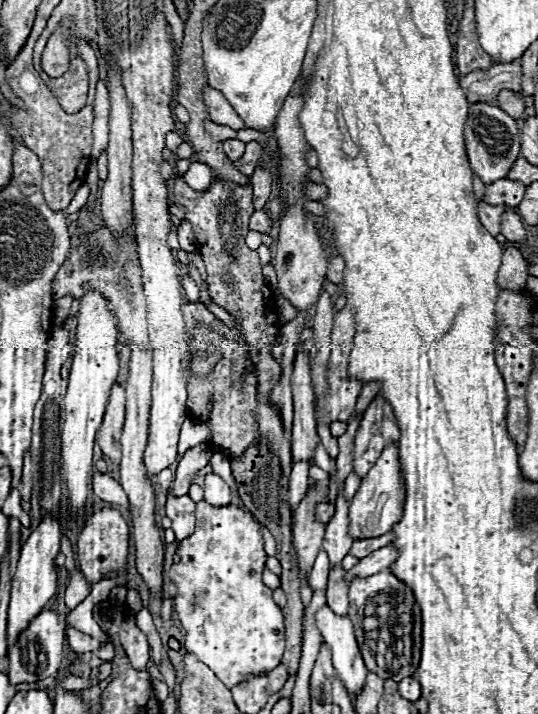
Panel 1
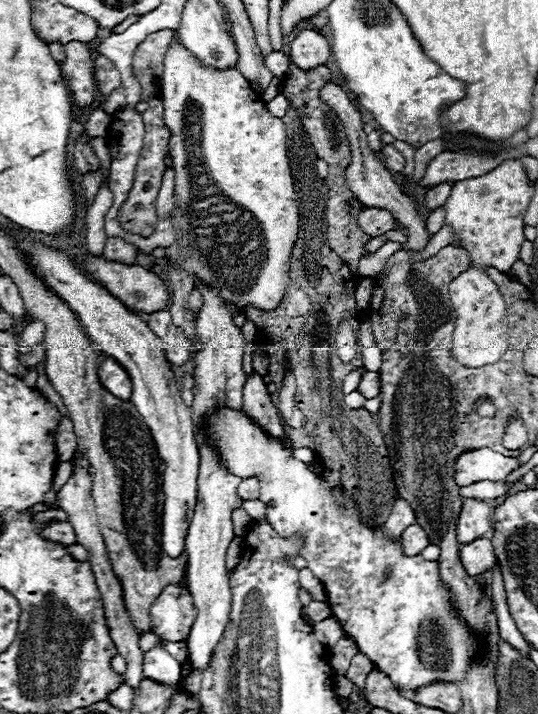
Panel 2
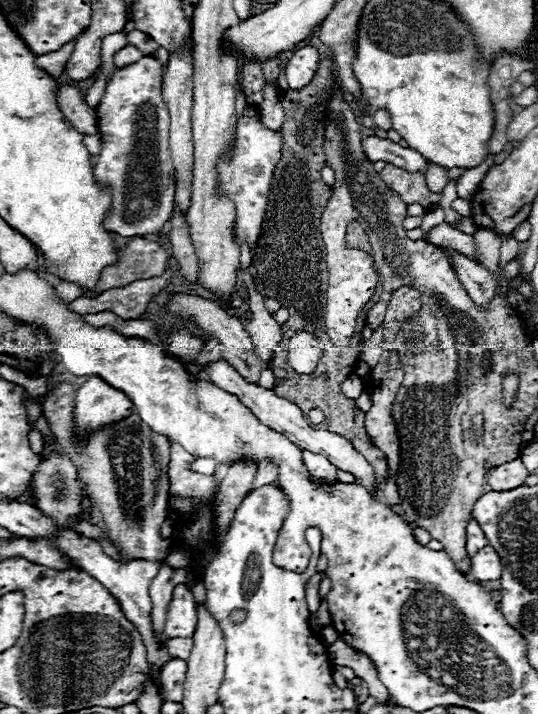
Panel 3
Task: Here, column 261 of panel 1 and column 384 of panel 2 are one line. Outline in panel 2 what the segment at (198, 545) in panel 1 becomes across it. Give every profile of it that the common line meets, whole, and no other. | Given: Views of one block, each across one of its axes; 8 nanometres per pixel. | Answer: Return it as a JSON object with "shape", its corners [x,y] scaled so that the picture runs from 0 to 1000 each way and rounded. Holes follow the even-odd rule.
{"shape":[[[413,571],[401,580],[383,583],[383,611],[401,625],[409,647],[428,664],[483,672],[483,700],[494,706],[494,728],[524,754],[539,754],[550,745],[572,751],[572,765],[561,768],[561,782],[572,784],[572,796],[602,818],[617,863],[628,868],[643,891],[658,896],[665,910],[680,916],[736,964],[777,969],[807,952],[844,958],[862,952],[866,933],[888,916],[896,899],[851,868],[840,835],[818,812],[814,787],[796,787],[784,776],[747,776],[743,756],[729,759],[710,737],[691,739],[669,728],[665,703],[647,686],[621,692],[602,667],[584,664],[565,647],[550,644],[543,627],[532,627],[528,619],[487,605],[457,577]]]}

